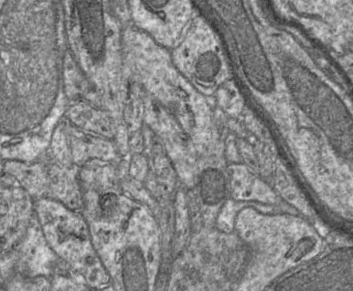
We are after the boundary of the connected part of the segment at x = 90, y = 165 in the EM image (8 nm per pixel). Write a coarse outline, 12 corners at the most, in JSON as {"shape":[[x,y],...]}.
{"shape":[[89,160],[78,168],[82,190],[101,195],[103,212],[113,209],[109,196],[123,193],[127,167]]}

